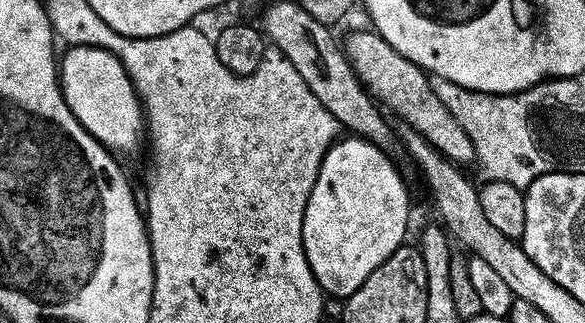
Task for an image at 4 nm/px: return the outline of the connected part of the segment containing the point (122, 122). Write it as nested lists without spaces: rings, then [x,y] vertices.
[[[70,46],[66,51],[67,54],[60,58],[60,81],[72,116],[76,116],[84,129],[111,152],[130,154],[141,142],[143,145],[142,99],[121,60],[99,46]]]

